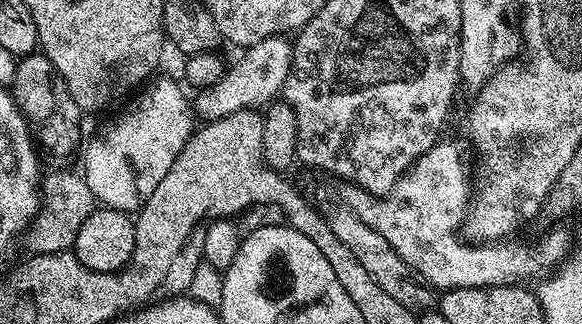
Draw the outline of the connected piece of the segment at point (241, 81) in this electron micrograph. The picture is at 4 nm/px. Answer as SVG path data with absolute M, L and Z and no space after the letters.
M284 35L262 39L262 43L254 43L247 46L241 53L244 54L233 65L231 62L225 68L222 79L218 79L218 83L214 83L208 89L200 89L197 92L196 101L194 97L194 113L197 118L199 118L198 116L201 117L199 119L201 122L217 121L226 115L232 115L243 109L264 107L281 96L286 75L290 71L290 63L292 62L292 41Z

